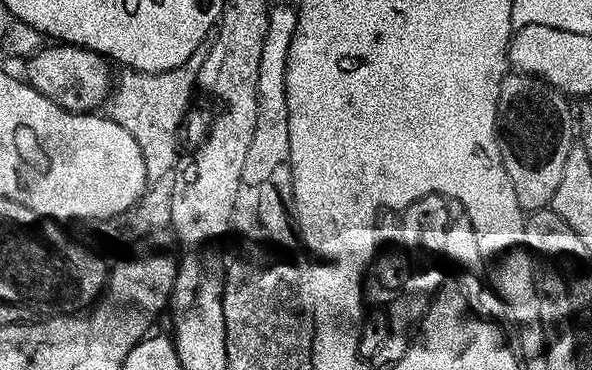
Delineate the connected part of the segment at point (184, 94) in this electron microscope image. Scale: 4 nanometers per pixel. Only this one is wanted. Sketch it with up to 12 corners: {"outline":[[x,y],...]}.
{"outline":[[211,38],[178,69],[124,73],[111,119],[153,180],[177,170],[180,126]]}

